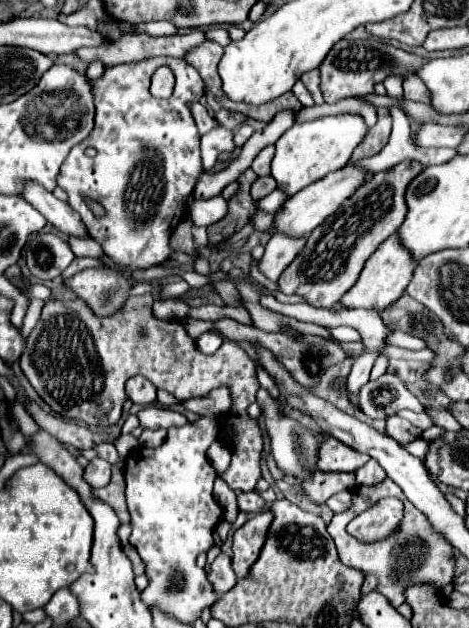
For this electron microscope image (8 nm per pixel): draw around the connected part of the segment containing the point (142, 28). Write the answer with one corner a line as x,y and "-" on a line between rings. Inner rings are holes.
143,22
135,24
135,32
147,32
149,36
165,36
165,34
175,34
177,28
171,22

